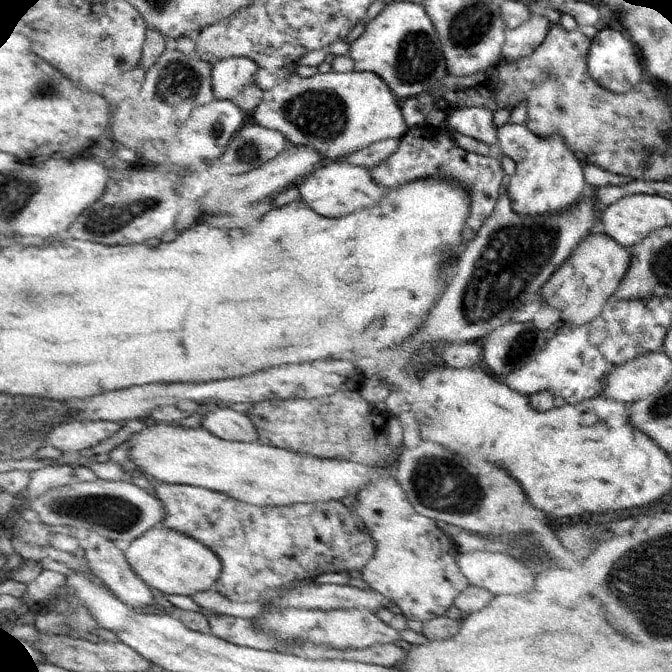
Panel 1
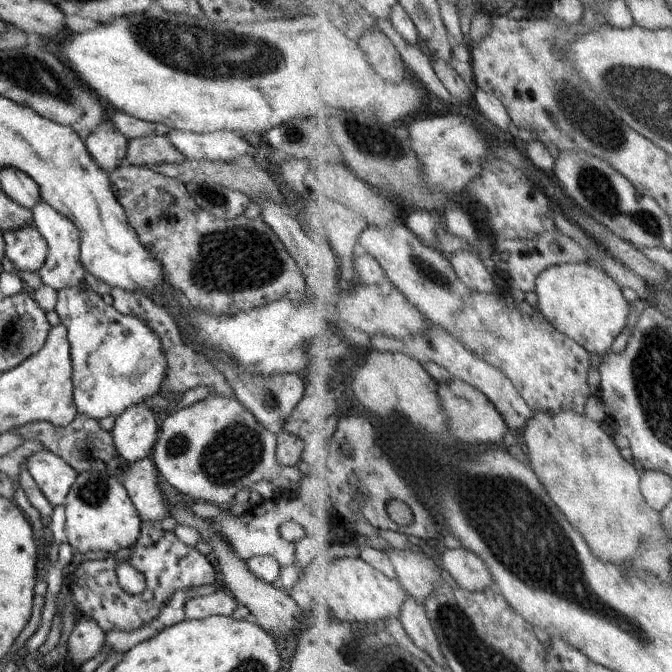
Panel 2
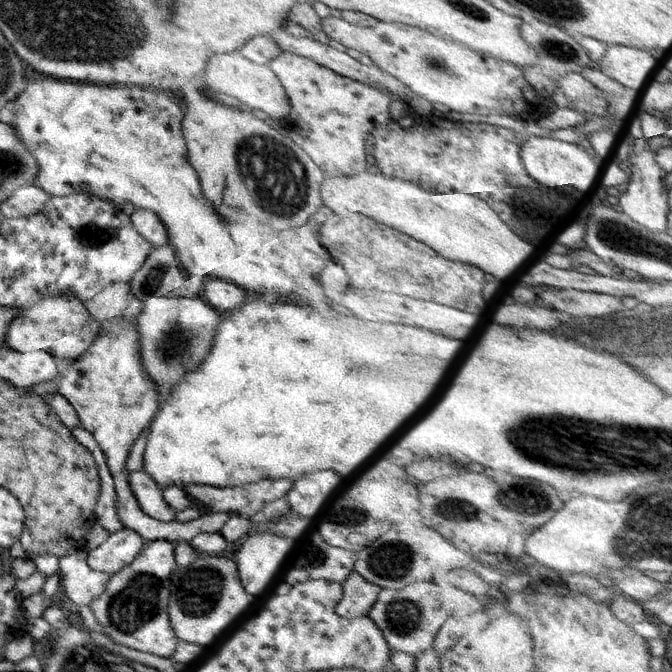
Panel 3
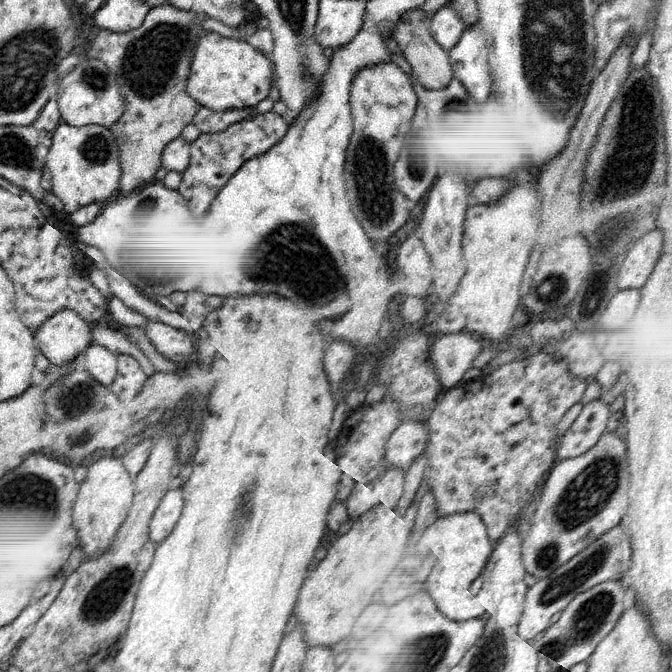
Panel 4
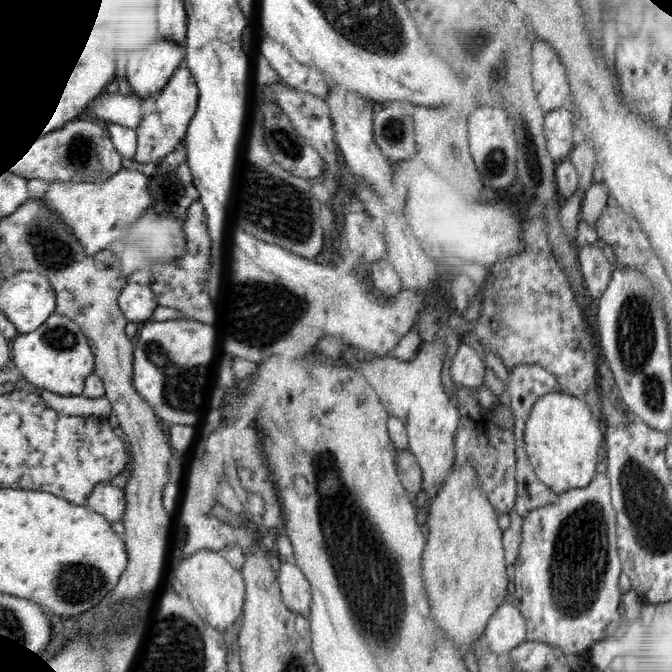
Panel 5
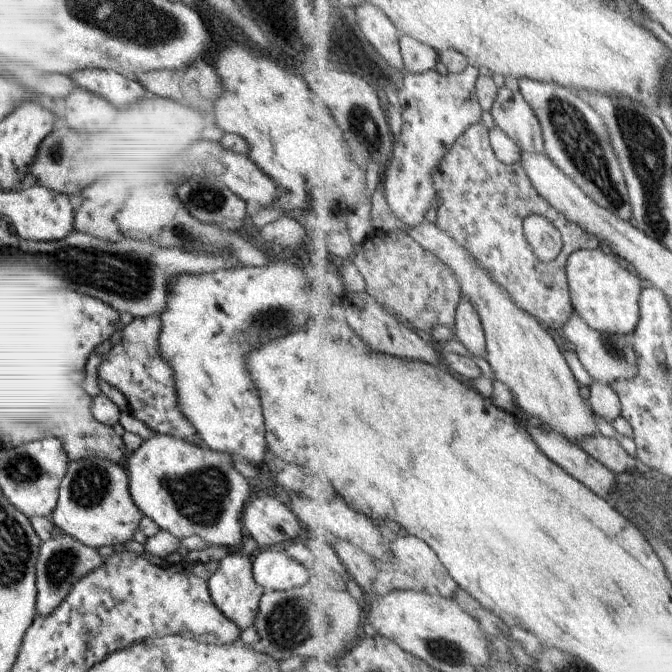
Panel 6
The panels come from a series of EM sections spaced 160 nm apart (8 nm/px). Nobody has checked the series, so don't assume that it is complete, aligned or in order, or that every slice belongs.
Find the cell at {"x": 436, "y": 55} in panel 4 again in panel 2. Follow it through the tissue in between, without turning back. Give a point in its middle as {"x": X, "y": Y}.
{"x": 143, "y": 152}

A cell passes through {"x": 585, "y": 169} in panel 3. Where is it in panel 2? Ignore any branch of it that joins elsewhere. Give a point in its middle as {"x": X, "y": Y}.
{"x": 582, "y": 301}

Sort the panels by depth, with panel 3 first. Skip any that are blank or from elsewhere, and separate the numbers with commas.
3, 1, 6, 4, 5, 2

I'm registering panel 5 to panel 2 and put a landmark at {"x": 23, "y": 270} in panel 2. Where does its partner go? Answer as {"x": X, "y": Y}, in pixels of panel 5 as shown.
{"x": 127, "y": 113}

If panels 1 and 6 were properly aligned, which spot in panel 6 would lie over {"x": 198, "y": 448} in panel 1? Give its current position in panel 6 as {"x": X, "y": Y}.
{"x": 513, "y": 349}

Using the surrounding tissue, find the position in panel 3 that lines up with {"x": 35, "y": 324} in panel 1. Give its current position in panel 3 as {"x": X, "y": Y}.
{"x": 620, "y": 426}

